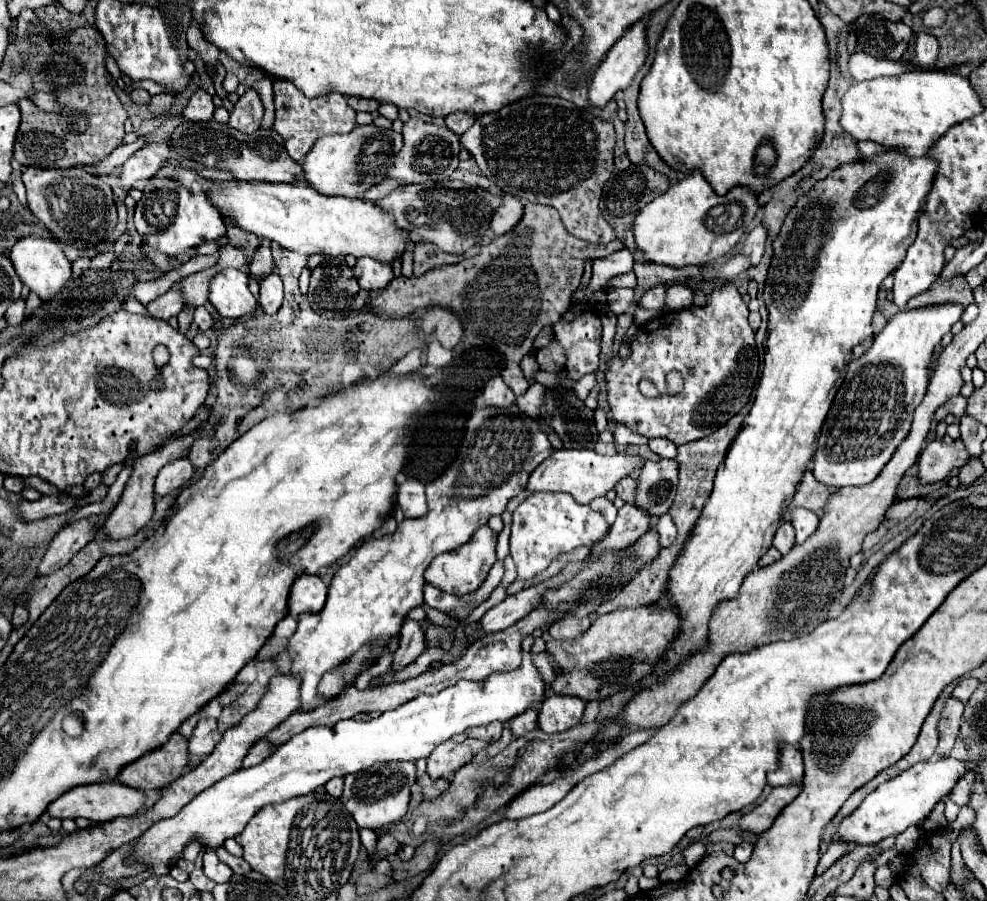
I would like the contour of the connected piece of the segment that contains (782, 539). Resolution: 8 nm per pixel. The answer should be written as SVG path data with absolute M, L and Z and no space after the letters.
M783 523L777 533L775 533L775 539L773 539L773 547L779 549L783 555L795 545L795 529L791 523Z

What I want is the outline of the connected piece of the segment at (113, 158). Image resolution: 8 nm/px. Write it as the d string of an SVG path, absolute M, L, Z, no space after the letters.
M139 137L135 143L129 143L129 145L119 145L109 157L105 157L103 161L99 161L99 163L93 165L93 167L99 171L99 175L107 175L107 173L111 173L113 169L121 167L121 165L129 159L129 155L133 155L135 151L139 151L143 145L145 145L145 137Z

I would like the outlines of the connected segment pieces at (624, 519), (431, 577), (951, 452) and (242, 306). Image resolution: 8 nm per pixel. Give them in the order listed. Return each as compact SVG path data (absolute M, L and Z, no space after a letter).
M625 503L619 509L617 521L613 523L607 539L597 543L591 553L603 553L605 549L623 549L623 547L635 543L635 539L643 537L649 531L649 521L651 521L651 517L647 513L643 513L635 505Z
M487 525L481 527L471 541L467 541L465 545L461 545L459 549L453 549L449 553L443 553L439 557L433 559L431 567L425 571L425 581L445 593L451 595L467 595L473 593L481 587L481 583L485 581L489 569L493 567L493 563L497 561L495 555L495 545L497 545L497 533L493 533Z
M961 439L951 445L935 443L927 445L925 451L919 455L919 483L939 483L949 477L953 469L963 467L970 458Z
M233 267L217 273L209 285L209 301L225 319L241 319L259 309L257 299L247 287L249 275Z

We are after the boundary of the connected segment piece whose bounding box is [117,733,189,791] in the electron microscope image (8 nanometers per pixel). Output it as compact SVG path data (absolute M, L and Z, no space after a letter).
M173 733L171 739L169 739L163 747L159 747L159 749L155 749L155 751L143 755L143 757L137 759L135 763L127 765L127 767L119 773L117 781L119 781L119 783L125 783L125 785L129 785L129 787L141 789L141 791L163 789L165 785L173 783L175 779L179 779L179 777L183 775L185 765L187 765L187 761L189 761L189 759L187 759L187 743L189 743L189 741L187 741L183 735Z

